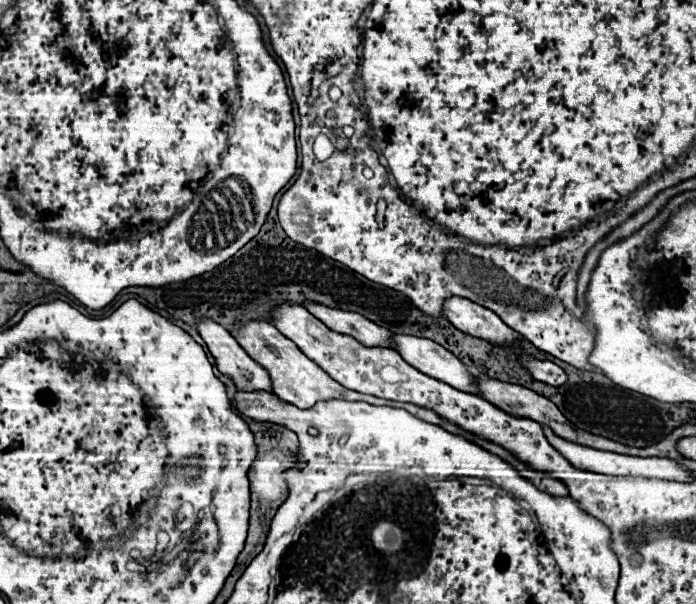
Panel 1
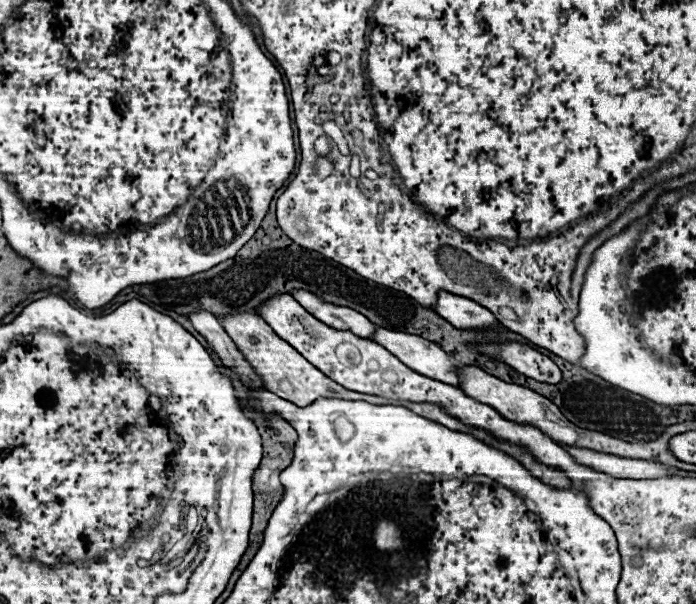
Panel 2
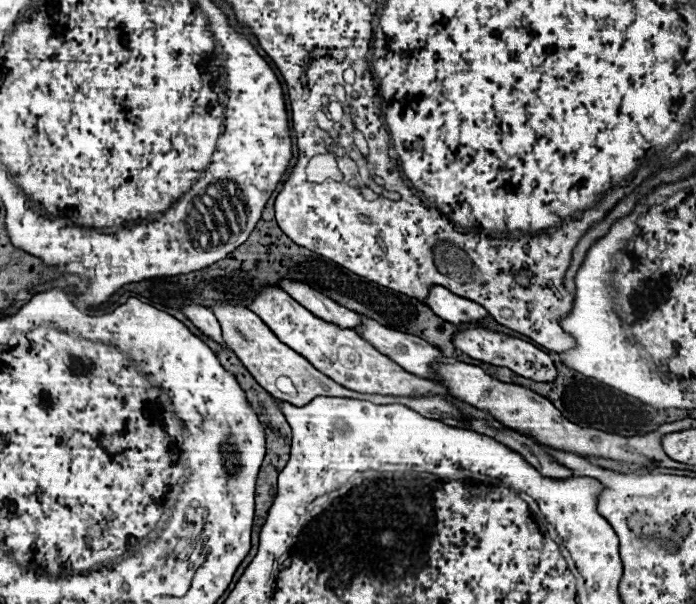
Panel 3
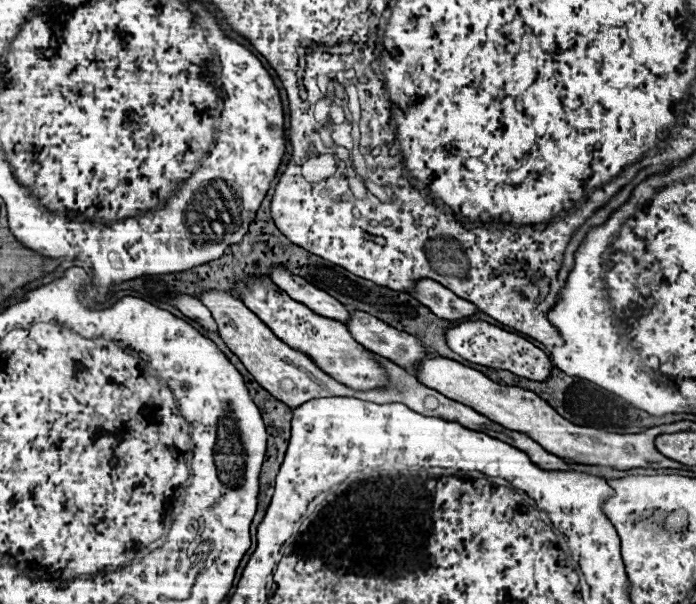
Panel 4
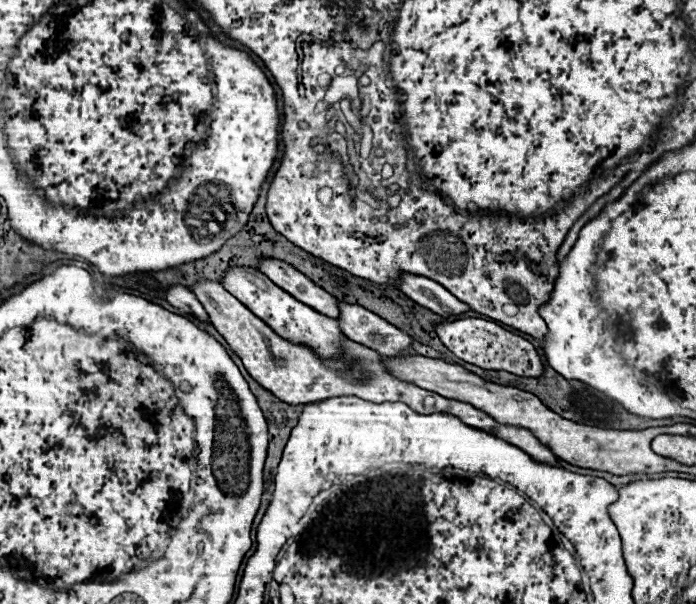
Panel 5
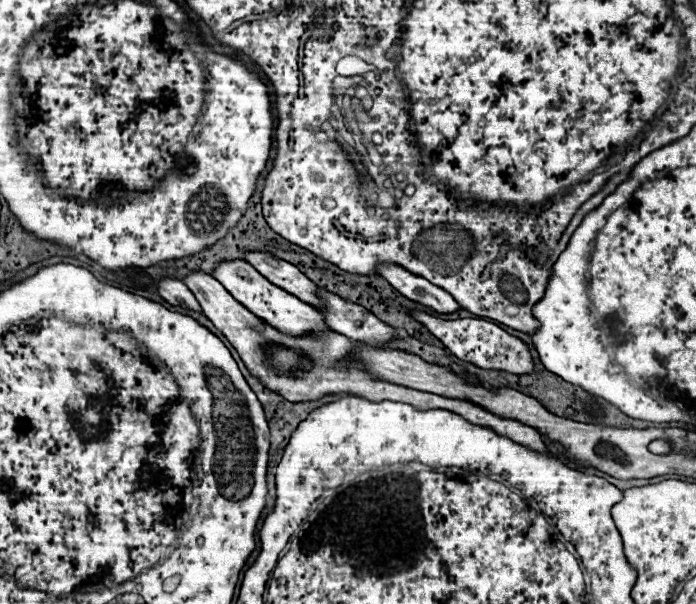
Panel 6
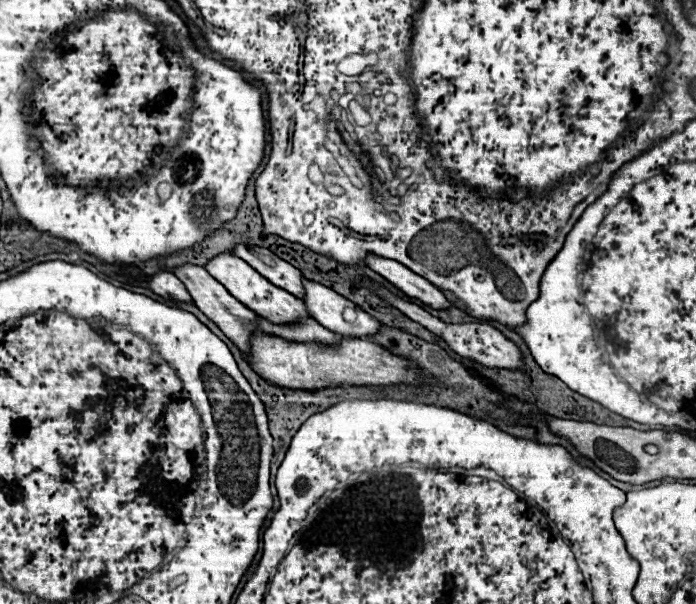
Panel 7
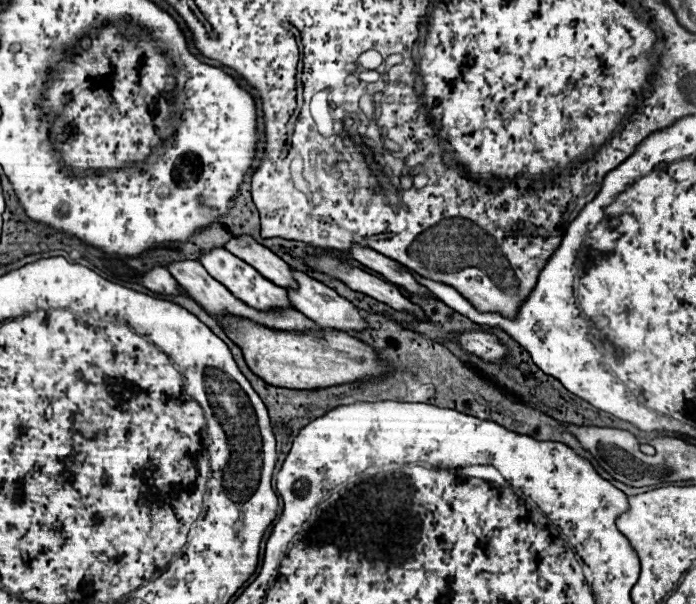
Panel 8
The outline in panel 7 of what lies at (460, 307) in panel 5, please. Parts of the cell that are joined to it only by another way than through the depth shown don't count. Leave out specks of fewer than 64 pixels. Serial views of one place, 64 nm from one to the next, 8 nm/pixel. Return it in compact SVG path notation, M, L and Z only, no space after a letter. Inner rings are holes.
M368 256L366 264L374 272L384 276L390 284L394 284L398 290L402 290L406 296L418 298L420 302L432 306L434 310L448 310L454 306L450 300L446 300L442 290L438 290L434 284L424 280L422 276L410 272L404 264L398 264L396 260L388 260L388 258L380 258L380 256Z

